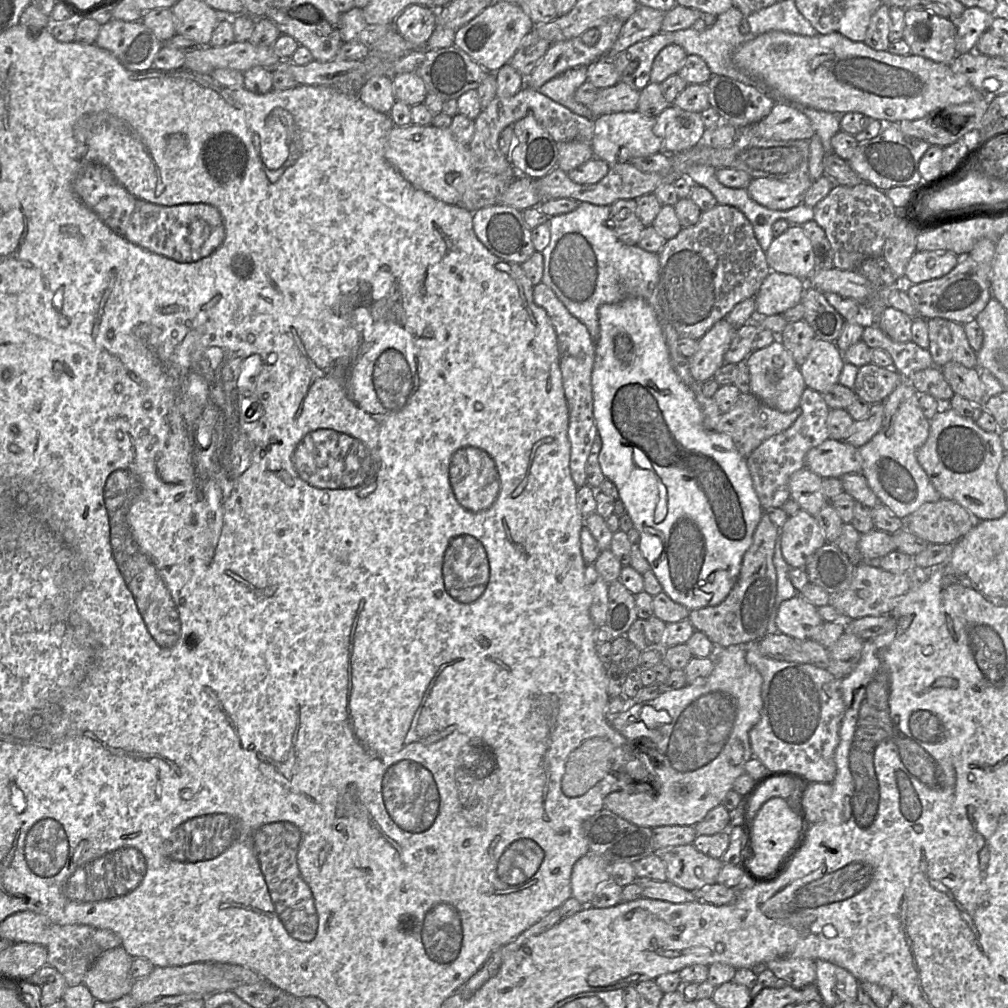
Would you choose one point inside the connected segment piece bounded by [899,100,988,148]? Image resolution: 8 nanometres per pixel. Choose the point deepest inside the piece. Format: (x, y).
(942, 128)

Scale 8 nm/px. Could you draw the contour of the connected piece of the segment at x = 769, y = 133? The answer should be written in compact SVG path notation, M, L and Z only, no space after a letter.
M775 103L767 117L751 125L749 135L793 141L810 140L815 133L809 118L803 112L787 103Z

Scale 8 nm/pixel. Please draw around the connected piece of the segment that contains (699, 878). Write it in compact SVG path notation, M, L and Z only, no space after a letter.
M692 843L654 853L661 854L667 880L689 891L717 883L718 874L724 864L721 859L698 851Z

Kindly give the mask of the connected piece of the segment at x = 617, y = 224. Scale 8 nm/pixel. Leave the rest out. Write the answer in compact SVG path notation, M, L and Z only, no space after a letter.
M635 199L618 200L610 205L610 227L626 245L637 245L645 226L637 216Z

